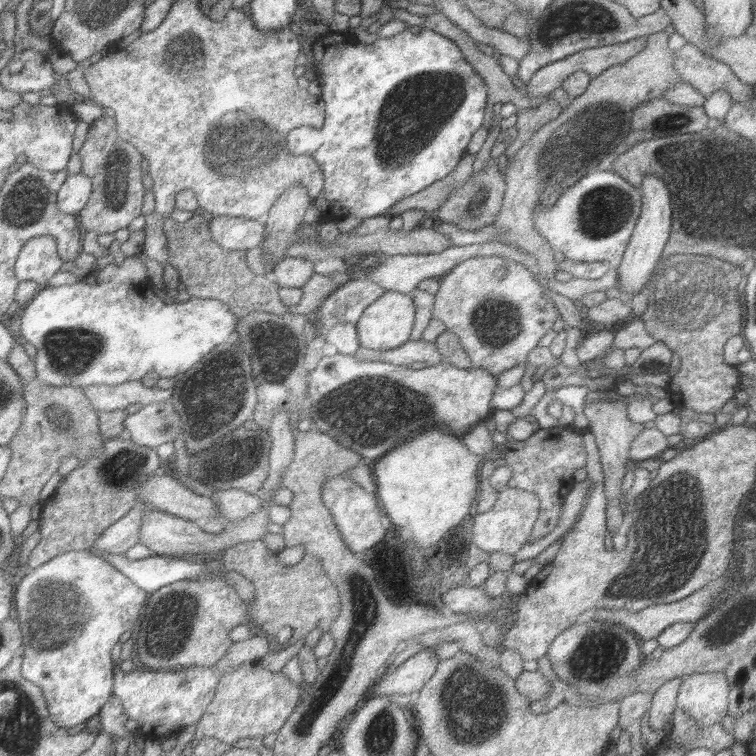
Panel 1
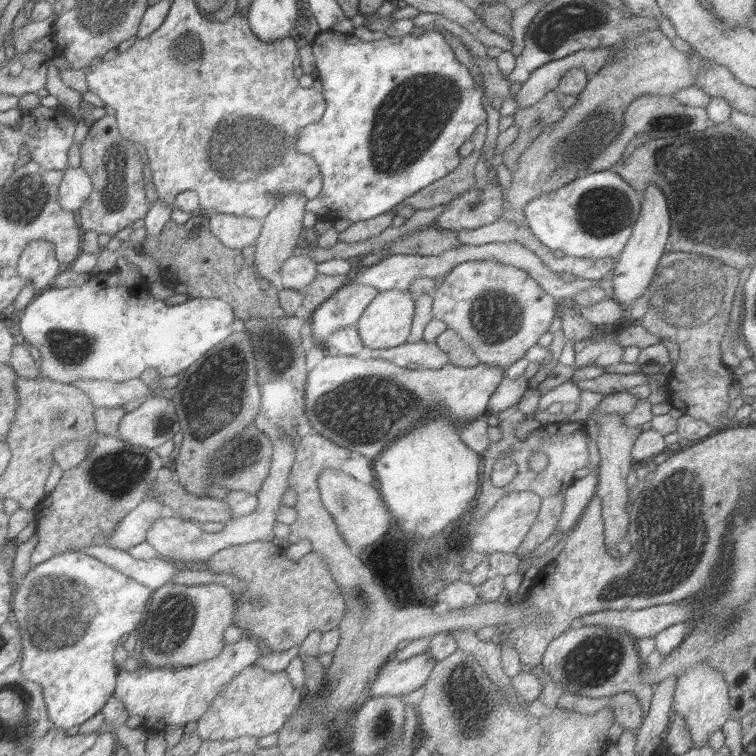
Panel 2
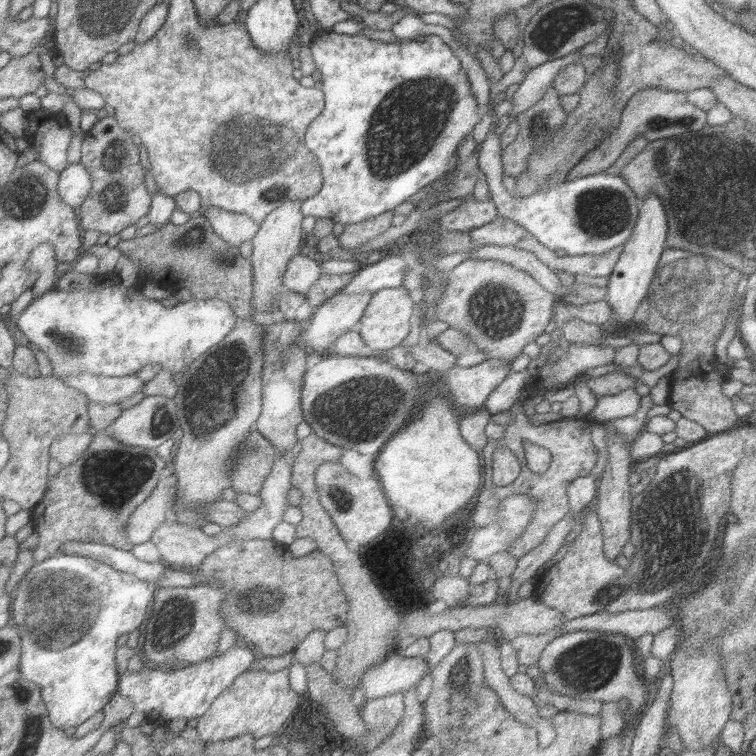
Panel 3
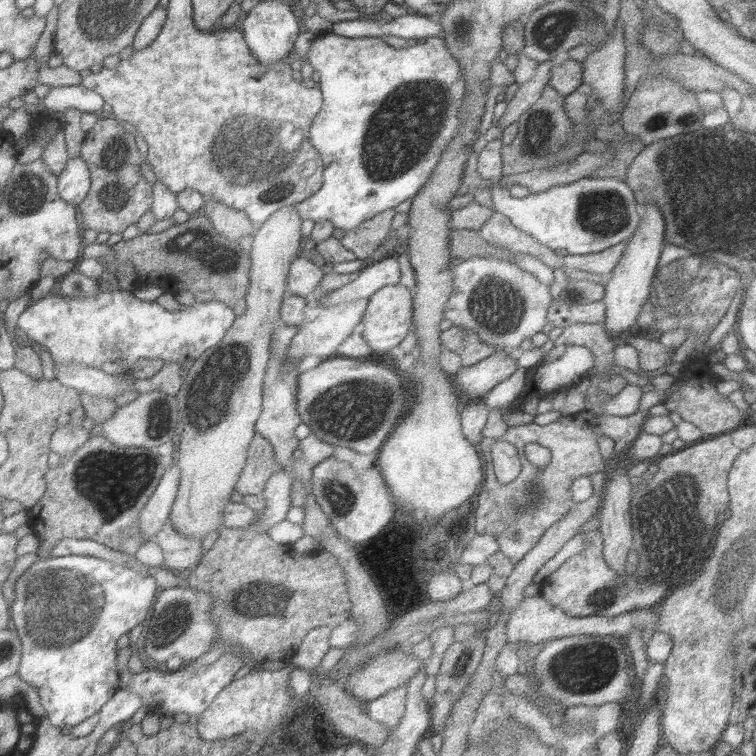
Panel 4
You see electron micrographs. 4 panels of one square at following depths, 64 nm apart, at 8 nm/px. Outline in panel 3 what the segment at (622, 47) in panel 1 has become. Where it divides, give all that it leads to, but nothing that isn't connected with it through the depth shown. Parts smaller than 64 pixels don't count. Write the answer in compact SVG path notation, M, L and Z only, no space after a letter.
M573 52L573 54L563 56L563 58L543 62L541 66L529 70L525 80L519 84L519 88L513 94L513 100L511 100L513 102L513 112L509 116L515 118L521 112L529 110L533 104L537 104L545 96L545 92L553 86L553 80L555 80L555 76L559 76L559 70L567 68L571 64L581 64L585 68L585 72L591 76L603 64L603 56L601 54L597 54L597 56L581 56L579 52Z

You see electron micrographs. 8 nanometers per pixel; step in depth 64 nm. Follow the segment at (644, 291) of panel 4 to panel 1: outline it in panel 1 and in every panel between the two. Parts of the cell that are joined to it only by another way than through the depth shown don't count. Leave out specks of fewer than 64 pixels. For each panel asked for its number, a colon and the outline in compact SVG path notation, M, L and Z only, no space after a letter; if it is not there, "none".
1: M647 174L641 180L639 186L641 192L641 214L639 220L635 224L633 236L625 248L623 260L617 266L617 280L619 280L619 288L621 292L627 294L635 294L641 288L645 288L645 282L651 280L653 270L657 266L657 260L661 256L661 250L665 248L669 234L671 234L671 224L673 224L673 208L671 208L671 196L667 190L667 184L663 182L663 178L655 176L655 174Z
2: M653 182L647 184L643 196L643 204L641 204L641 212L639 218L635 220L633 228L631 228L631 238L627 240L627 246L623 248L619 262L613 264L613 300L621 306L627 308L643 296L643 292L649 290L649 284L653 284L653 272L657 272L657 264L661 260L661 256L665 254L665 244L669 238L669 230L671 230L671 214L669 214L669 206L667 206L667 198L661 192L661 188Z
3: M651 192L641 202L639 216L633 220L633 226L631 226L631 236L627 238L625 246L621 248L617 264L615 264L613 272L609 274L609 284L605 290L605 304L609 304L609 308L613 310L613 316L615 316L611 326L615 326L615 322L625 324L625 322L633 320L633 314L635 314L639 302L649 292L649 284L653 284L653 276L657 276L657 260L661 260L661 254L665 252L667 232L669 232L669 226L667 226L665 208L661 204L661 198L655 192Z

